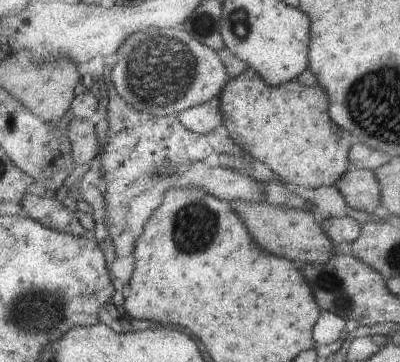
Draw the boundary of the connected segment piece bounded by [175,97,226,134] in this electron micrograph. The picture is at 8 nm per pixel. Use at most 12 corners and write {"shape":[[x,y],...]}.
{"shape":[[220,97],[175,115],[188,130],[207,134],[226,126]]}

